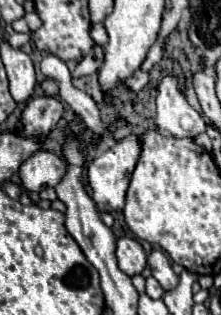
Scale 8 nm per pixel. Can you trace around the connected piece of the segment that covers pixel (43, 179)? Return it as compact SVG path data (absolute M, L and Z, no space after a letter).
M36 151L26 159L18 171L20 183L26 191L44 191L46 187L56 187L64 177L64 161L50 151Z

